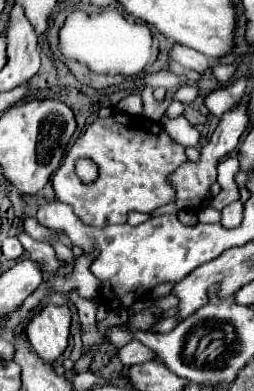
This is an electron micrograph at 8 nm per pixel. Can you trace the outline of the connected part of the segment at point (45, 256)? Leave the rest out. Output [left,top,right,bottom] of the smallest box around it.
[17,232,61,272]

